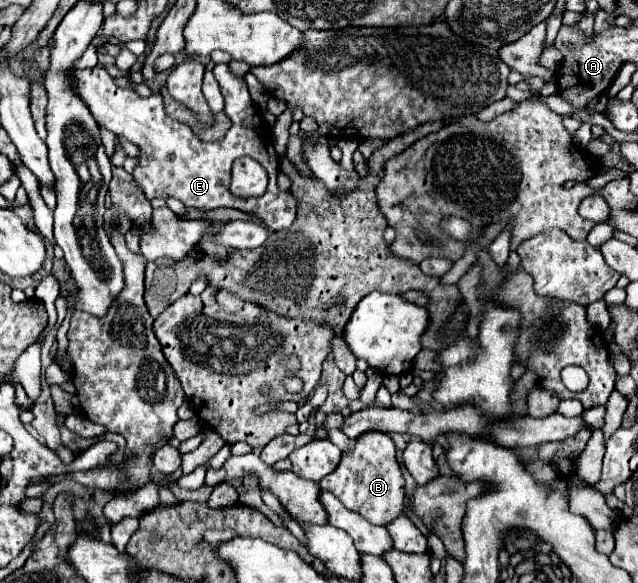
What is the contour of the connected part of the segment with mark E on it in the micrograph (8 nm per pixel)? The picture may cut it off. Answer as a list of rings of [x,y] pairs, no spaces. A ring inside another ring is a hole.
[[[103,65],[93,69],[77,69],[69,73],[69,85],[77,97],[89,107],[93,119],[99,127],[109,129],[117,137],[125,137],[141,149],[139,167],[133,171],[135,185],[145,193],[145,197],[177,197],[187,207],[195,209],[217,209],[217,207],[233,207],[239,211],[247,211],[249,215],[265,221],[273,231],[287,229],[295,221],[295,199],[287,191],[277,189],[277,173],[279,173],[279,157],[273,149],[273,133],[265,123],[261,109],[251,101],[247,85],[243,79],[231,75],[227,65],[215,65],[213,75],[221,87],[225,97],[225,113],[233,121],[233,127],[227,131],[225,139],[217,143],[203,143],[191,131],[189,125],[171,119],[163,111],[161,95],[151,95],[149,99],[139,97],[133,89],[121,89],[115,85],[113,77],[107,73]],[[239,157],[251,157],[259,161],[267,175],[269,185],[265,195],[241,199],[229,193],[231,181],[231,165]]]

